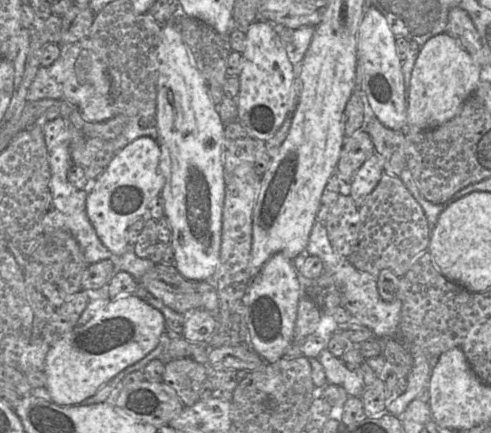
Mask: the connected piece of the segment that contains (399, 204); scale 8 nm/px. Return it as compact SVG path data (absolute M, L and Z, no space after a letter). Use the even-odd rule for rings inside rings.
M383 171L379 183L358 211L358 237L347 259L359 271L377 277L381 270L390 269L401 278L414 260L427 251L430 229L426 216L399 177Z

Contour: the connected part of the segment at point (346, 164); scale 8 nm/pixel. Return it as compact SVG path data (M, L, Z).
M364 130L356 131L352 136L344 138L335 174L341 181L349 183L356 171L374 153L370 135Z

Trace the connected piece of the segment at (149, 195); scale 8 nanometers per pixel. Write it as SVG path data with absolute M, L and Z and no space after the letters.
M140 137L114 154L86 198L86 213L99 239L114 256L131 250L126 230L149 210L151 202L161 195L164 178L160 171L160 146L150 137Z

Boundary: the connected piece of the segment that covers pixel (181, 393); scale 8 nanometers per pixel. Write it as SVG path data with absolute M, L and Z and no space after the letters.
M191 358L171 359L165 362L162 381L178 395L185 407L194 405L201 395L206 379L206 365Z

